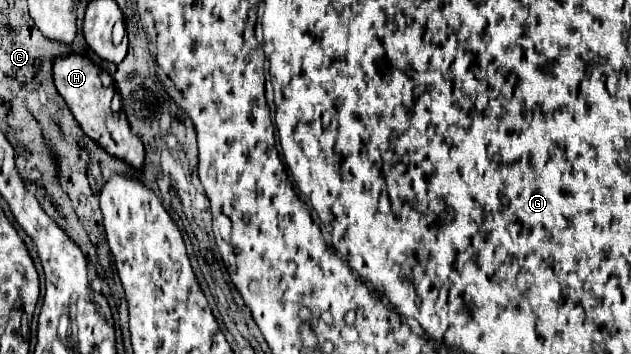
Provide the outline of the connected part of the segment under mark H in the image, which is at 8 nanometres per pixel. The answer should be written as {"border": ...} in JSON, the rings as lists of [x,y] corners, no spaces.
{"border":[[[64,54],[64,56],[58,56],[52,62],[52,76],[54,76],[56,90],[66,100],[68,108],[72,110],[72,114],[78,120],[78,124],[82,126],[82,130],[92,140],[96,140],[108,154],[112,154],[116,158],[122,158],[122,160],[130,162],[134,168],[142,170],[144,146],[138,140],[138,136],[132,134],[130,123],[124,110],[121,109],[118,113],[110,110],[110,102],[112,102],[114,90],[104,88],[100,78],[98,78],[98,74],[100,74],[100,68],[90,58],[86,58],[82,54],[68,54],[68,56]]]}

